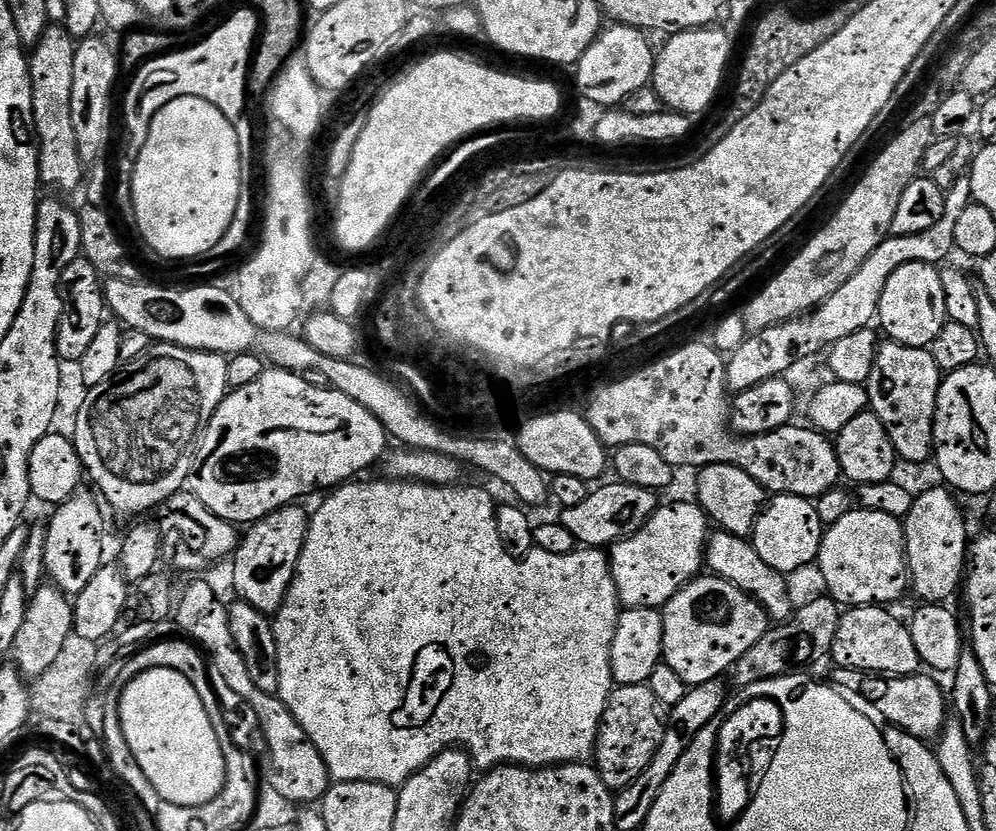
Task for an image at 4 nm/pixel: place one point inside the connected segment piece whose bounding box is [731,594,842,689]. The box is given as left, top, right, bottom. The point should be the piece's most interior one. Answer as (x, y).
(808, 634)

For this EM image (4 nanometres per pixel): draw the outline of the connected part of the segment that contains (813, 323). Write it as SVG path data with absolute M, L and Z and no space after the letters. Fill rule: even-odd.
M967 174L957 175L954 186L946 194L946 214L930 230L922 230L922 234L906 234L894 236L889 234L885 240L846 278L846 282L830 294L825 301L817 305L814 311L807 317L808 328L816 335L816 340L823 346L831 346L838 342L838 338L847 338L863 328L873 327L874 321L880 314L882 302L882 290L886 290L886 282L890 282L890 274L910 262L922 262L924 264L943 265L948 255L956 252L954 242L954 229L958 223L958 217L966 210L968 204L973 203L970 190L970 178ZM944 260L944 261L943 261Z

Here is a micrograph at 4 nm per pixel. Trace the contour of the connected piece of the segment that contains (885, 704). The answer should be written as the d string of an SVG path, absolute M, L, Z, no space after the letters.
M875 674L861 675L859 707L871 710L885 725L900 728L903 732L908 732L925 742L935 741L943 731L945 721L949 719L950 708L946 703L945 689L943 692L938 681L924 675L890 677Z

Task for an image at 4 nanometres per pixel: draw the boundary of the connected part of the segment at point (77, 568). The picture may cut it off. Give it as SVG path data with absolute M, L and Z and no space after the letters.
M77 494L69 498L65 504L59 505L53 511L56 513L48 520L44 571L50 577L51 583L65 594L86 590L86 582L94 578L94 574L105 559L104 516L100 513L101 505L95 495L84 495Z

